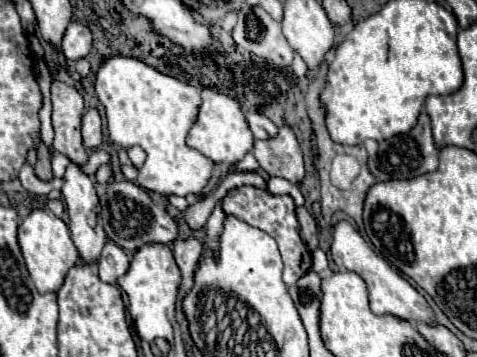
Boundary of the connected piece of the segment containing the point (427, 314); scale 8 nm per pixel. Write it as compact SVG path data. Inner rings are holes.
M338 221L332 227L332 259L338 267L358 273L362 277L362 281L368 285L368 295L370 295L370 309L376 315L396 315L400 319L406 319L410 323L422 319L422 321L434 321L434 313L432 307L428 305L428 301L404 279L398 270L390 265L384 257L378 255L373 248L362 239L362 235L348 223L348 221Z

